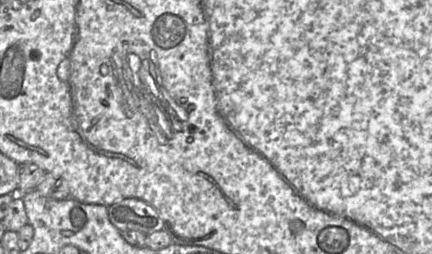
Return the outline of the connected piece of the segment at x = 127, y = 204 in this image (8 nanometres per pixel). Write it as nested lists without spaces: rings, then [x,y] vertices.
[[[135,197],[124,198],[107,207],[111,223],[119,230],[137,230],[144,234],[165,230],[159,212],[148,202]]]

